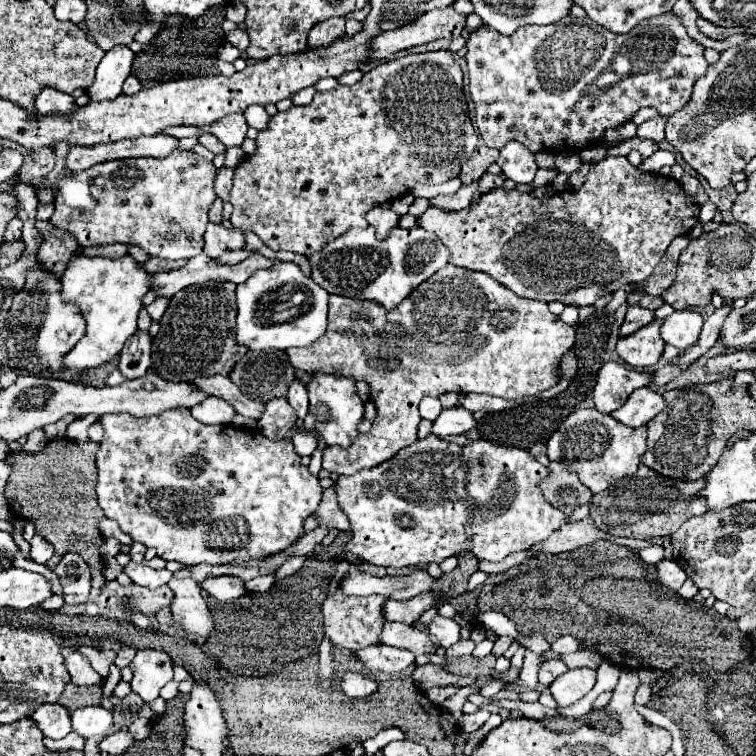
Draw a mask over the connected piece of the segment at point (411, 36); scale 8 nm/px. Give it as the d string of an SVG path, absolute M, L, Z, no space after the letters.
M453 6L443 10L431 10L419 16L415 22L401 26L397 30L387 30L369 40L369 60L387 60L395 52L419 46L437 38L457 38L463 32L465 16L457 14Z

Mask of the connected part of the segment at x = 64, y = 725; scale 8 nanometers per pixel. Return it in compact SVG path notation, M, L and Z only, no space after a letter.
M47 704L39 706L33 714L31 720L37 724L37 728L43 732L43 736L51 740L61 740L71 732L71 718L67 710L59 704Z

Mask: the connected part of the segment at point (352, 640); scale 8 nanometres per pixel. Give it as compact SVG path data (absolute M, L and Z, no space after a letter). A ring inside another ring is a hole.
M347 572L343 576L337 578L337 588L331 596L325 598L323 602L323 628L325 628L325 636L331 640L331 644L337 650L349 650L349 652L359 652L361 648L367 648L371 644L379 644L379 634L383 630L385 618L383 618L383 606L385 600L383 596L367 596L367 598L359 598L359 596L347 596L341 592L341 578L347 578Z

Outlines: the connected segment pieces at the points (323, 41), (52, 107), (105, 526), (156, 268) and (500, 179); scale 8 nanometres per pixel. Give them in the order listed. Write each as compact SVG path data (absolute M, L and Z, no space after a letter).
M331 18L327 22L319 22L315 30L309 34L309 48L327 48L335 40L345 36L345 18Z
M47 88L39 94L39 100L35 102L37 106L37 112L43 114L43 116L53 116L53 114L61 114L61 116L71 116L75 110L77 110L77 104L73 100L73 96L69 94L63 94L55 88Z
M101 518L101 520L99 520L99 530L101 530L103 538L115 538L117 542L127 544L127 546L133 542L133 540L131 540L131 536L127 536L125 532L121 532L121 528L117 526L117 522L115 522L115 520Z
M151 258L149 262L145 262L145 270L151 272L151 274L159 274L159 272L171 272L171 270L177 270L185 264L187 260L161 260L161 258Z
M487 172L487 174L479 180L479 186L477 186L477 190L475 190L475 196L473 196L471 204L477 204L477 202L479 202L479 198L481 198L483 194L491 192L493 188L503 186L503 182L505 182L505 176L493 176L493 174L489 174L489 172Z

